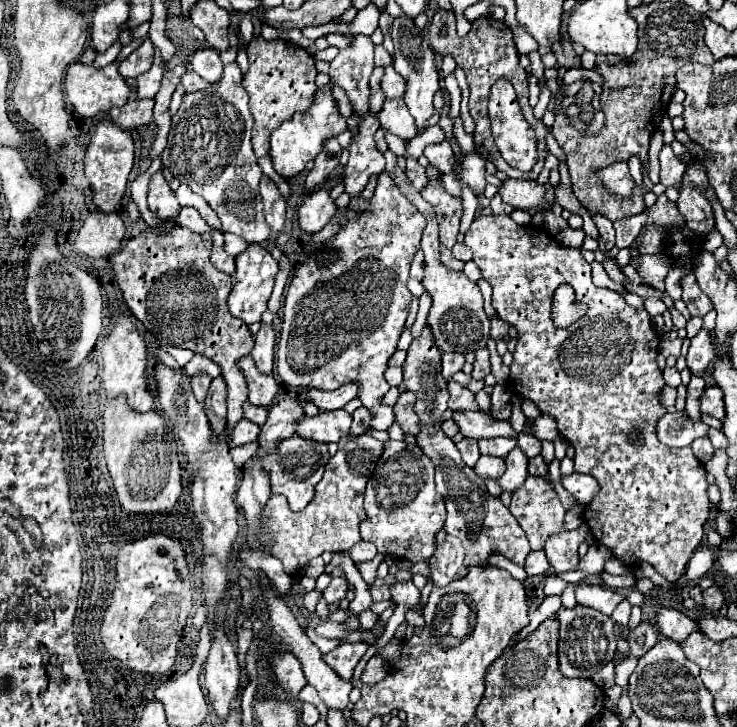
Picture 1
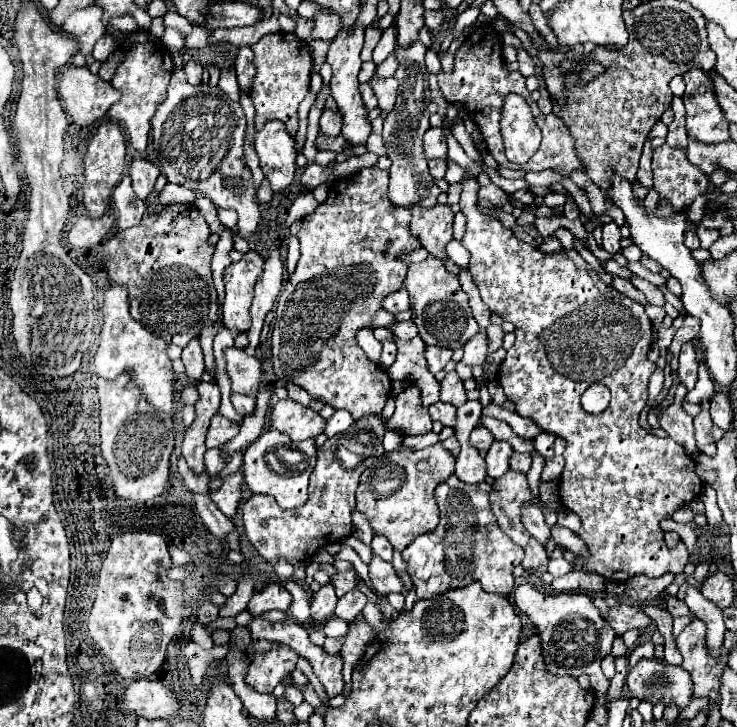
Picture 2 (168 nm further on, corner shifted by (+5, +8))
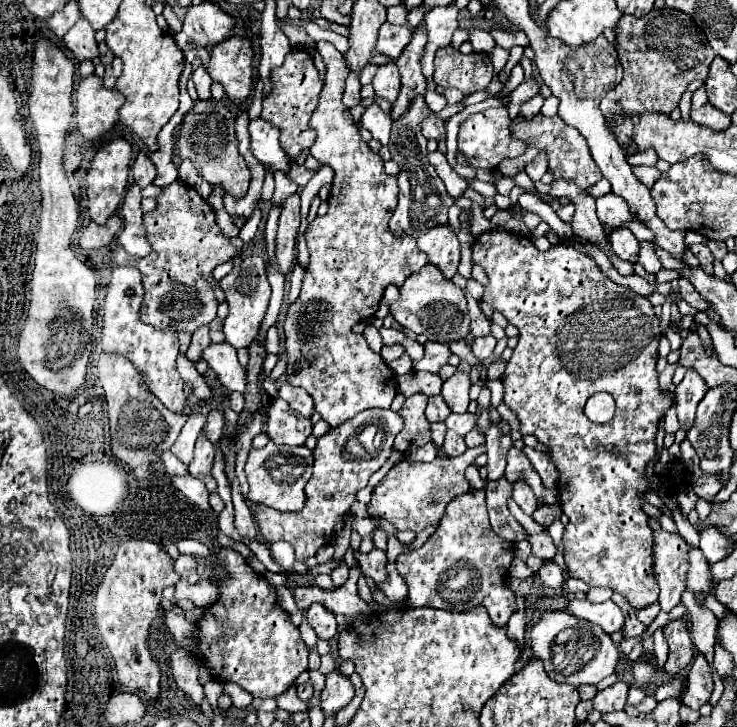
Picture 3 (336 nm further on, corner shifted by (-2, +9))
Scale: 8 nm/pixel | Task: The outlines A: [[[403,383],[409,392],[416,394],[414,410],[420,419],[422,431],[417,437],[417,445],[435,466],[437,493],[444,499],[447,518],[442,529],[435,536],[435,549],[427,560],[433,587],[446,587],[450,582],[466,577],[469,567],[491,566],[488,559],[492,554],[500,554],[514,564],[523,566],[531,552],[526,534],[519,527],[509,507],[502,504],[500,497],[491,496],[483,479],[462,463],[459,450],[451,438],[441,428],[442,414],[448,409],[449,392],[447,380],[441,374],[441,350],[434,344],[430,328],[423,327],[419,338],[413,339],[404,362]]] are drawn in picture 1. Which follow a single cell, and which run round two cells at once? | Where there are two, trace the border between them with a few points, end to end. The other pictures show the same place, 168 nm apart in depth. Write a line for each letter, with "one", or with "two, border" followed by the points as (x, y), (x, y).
A: one

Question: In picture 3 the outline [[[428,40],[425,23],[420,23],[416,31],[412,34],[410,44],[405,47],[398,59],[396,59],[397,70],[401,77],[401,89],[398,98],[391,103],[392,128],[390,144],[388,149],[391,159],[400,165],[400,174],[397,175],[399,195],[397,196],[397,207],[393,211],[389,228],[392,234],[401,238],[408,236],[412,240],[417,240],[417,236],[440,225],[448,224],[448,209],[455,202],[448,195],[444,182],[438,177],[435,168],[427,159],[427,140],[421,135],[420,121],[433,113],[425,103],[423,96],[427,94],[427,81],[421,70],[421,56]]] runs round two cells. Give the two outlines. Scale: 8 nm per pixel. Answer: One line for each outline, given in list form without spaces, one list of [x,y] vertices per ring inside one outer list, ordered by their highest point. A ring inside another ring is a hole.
[[[420,23],[412,34],[410,44],[405,47],[398,59],[396,59],[397,70],[401,77],[401,89],[398,98],[391,103],[392,120],[399,119],[409,109],[412,101],[417,97],[427,94],[427,81],[421,70],[421,56],[428,40],[425,23]]]
[[[417,97],[402,117],[392,121],[388,149],[392,155],[391,159],[400,165],[401,171],[397,175],[397,207],[389,221],[389,228],[397,238],[408,236],[416,241],[417,236],[425,234],[432,227],[448,224],[448,209],[455,202],[448,195],[444,182],[440,180],[435,168],[427,159],[427,140],[421,135],[420,121],[431,113],[433,111],[428,108],[424,98]]]

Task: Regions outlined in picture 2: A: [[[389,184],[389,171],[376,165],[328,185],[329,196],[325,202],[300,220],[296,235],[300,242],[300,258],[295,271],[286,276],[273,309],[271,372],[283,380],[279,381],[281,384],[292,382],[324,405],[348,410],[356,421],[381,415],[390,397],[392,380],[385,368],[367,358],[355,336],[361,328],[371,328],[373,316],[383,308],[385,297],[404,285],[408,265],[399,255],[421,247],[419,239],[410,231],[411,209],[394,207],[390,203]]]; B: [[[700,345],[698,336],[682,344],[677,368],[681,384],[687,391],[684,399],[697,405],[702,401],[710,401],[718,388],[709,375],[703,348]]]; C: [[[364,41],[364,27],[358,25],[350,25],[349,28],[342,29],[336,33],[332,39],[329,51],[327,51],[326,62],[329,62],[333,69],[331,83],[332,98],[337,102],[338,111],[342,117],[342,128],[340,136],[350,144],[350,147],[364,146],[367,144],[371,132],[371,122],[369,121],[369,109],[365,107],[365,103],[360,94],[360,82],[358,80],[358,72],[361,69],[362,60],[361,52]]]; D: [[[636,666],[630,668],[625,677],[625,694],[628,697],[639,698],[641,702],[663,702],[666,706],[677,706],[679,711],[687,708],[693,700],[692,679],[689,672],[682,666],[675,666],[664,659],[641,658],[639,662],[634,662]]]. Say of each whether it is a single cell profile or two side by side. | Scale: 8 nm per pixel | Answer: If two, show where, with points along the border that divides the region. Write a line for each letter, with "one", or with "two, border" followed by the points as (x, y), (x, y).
A: one
B: two, border (692, 341), (698, 369), (697, 379), (693, 387), (687, 391)
C: one
D: one

